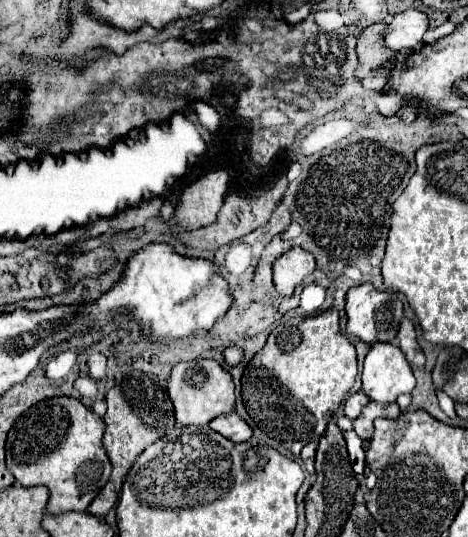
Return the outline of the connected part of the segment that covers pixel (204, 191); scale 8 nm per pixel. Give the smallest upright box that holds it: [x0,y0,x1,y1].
[173,170,229,232]

